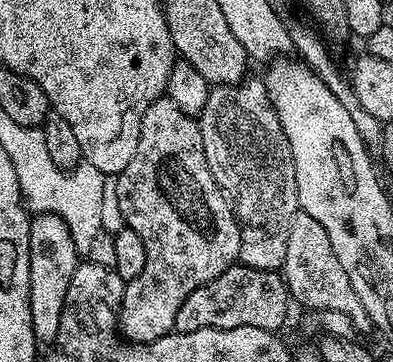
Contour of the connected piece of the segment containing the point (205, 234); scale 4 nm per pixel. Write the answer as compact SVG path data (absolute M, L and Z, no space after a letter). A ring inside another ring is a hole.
M166 96L154 100L150 108L146 108L138 136L138 152L134 152L134 160L126 164L122 173L115 175L115 180L118 208L122 208L125 227L138 232L138 236L142 236L142 244L146 244L146 268L142 268L134 280L124 283L118 329L127 341L157 342L162 336L173 333L178 308L182 308L182 300L186 300L194 288L202 288L202 284L214 280L226 272L226 268L237 265L240 226L232 213L228 195L218 188L206 164L199 121L193 115L182 112L182 108Z

